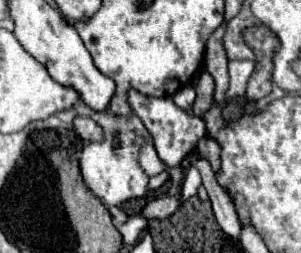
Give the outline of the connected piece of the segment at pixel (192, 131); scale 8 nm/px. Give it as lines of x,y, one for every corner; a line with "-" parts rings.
130,91
128,101
134,109
134,115
138,115
144,123
144,127
148,129
148,133
154,139
154,147
158,151
158,157
166,163
166,167
176,167
182,163
182,159
196,147
196,143
206,135
206,123
202,117
190,115
186,111
182,111
180,107
174,105
174,101
170,97
146,97
140,95
138,91

